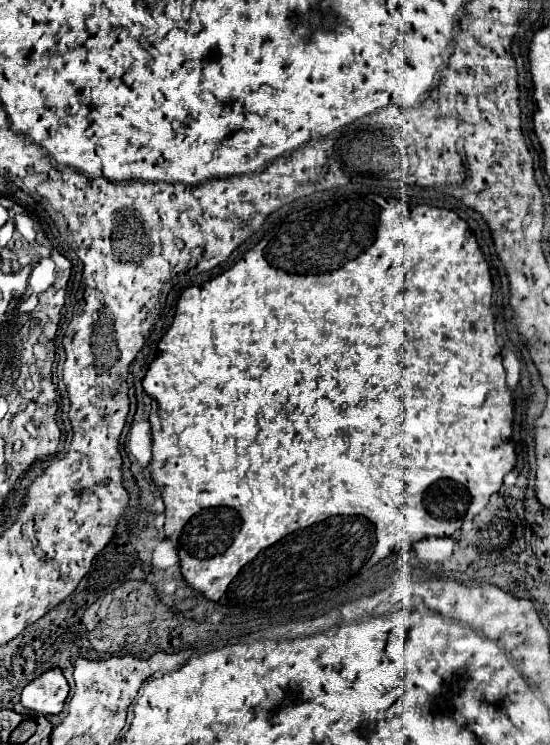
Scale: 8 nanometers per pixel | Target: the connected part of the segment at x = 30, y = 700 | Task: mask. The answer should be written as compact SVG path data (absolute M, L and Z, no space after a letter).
M59 668L47 670L23 688L21 702L25 708L39 714L59 714L63 710L69 684Z

